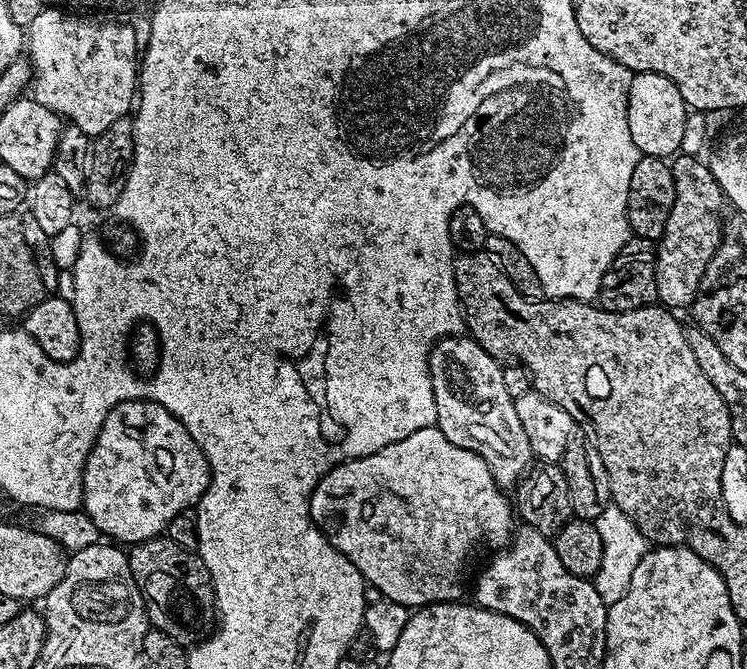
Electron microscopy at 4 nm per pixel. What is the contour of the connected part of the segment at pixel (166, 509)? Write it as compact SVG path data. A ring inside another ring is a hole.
M124 400L106 414L102 430L86 458L82 511L109 541L120 546L140 544L161 535L175 515L196 506L199 500L201 503L208 491L208 478L207 458L170 410L153 400Z

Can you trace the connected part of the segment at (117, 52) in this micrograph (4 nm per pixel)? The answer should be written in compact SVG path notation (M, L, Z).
M45 7L38 17L26 26L26 48L32 65L32 96L39 104L69 120L76 128L91 137L100 135L133 107L138 88L140 45L135 32L124 24L99 24L99 19L88 20L74 12Z

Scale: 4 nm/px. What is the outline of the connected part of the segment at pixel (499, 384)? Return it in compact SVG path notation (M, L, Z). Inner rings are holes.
M453 334L433 344L428 354L428 373L436 403L435 427L446 434L454 446L477 452L492 469L492 477L501 489L511 489L534 457L530 442L526 442L526 430L522 430L522 422L518 422L516 402L506 394L501 361L482 350L471 336Z

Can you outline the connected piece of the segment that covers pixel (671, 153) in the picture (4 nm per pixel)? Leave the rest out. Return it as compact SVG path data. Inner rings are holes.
M653 72L635 73L626 84L626 127L630 130L633 149L645 156L662 156L672 158L680 152L682 142L682 130L686 130L686 118L689 114L689 107L684 103L682 94L678 94L678 86L670 82L662 74Z

